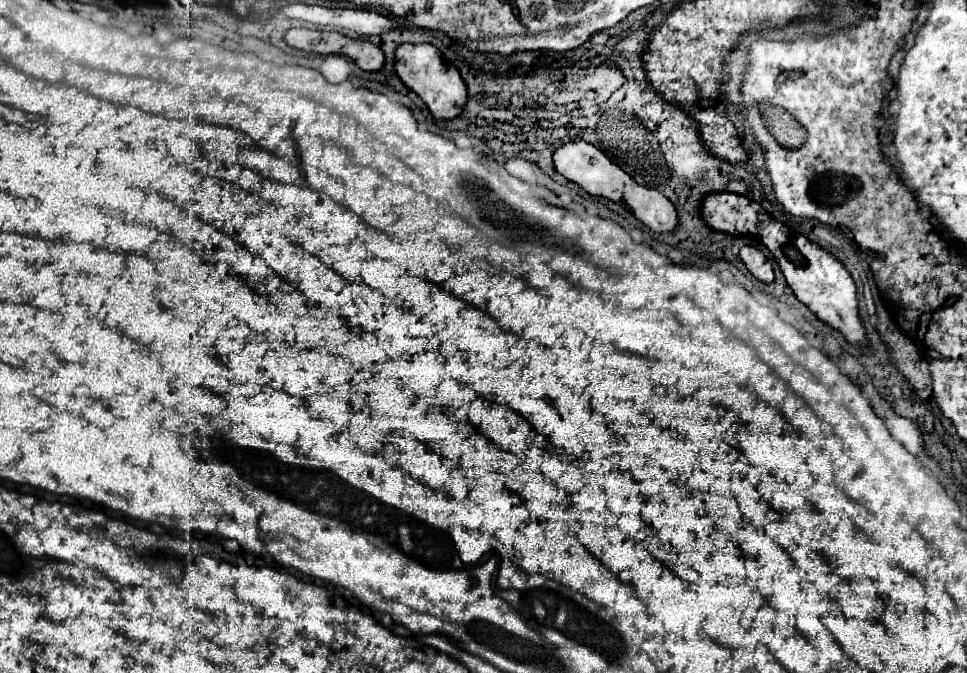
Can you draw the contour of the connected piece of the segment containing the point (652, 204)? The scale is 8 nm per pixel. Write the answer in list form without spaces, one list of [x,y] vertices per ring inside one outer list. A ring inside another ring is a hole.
[[[576,139],[576,141],[568,141],[564,145],[558,147],[558,151],[554,151],[554,167],[560,175],[564,175],[566,179],[578,183],[584,191],[588,191],[590,195],[598,195],[598,197],[606,197],[610,201],[622,203],[626,205],[636,219],[640,219],[646,227],[650,227],[656,233],[668,233],[678,225],[678,215],[674,205],[660,193],[648,187],[638,185],[626,171],[622,171],[616,163],[612,163],[598,147],[594,147],[588,141]]]

